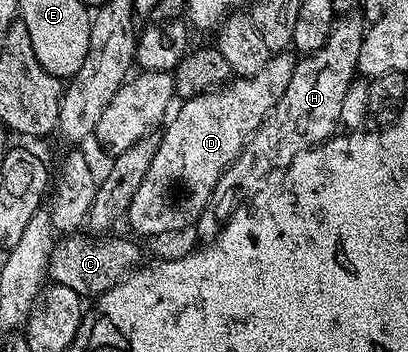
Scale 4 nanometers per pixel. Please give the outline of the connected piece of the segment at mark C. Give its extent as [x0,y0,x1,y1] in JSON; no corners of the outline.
[49,234,142,298]

